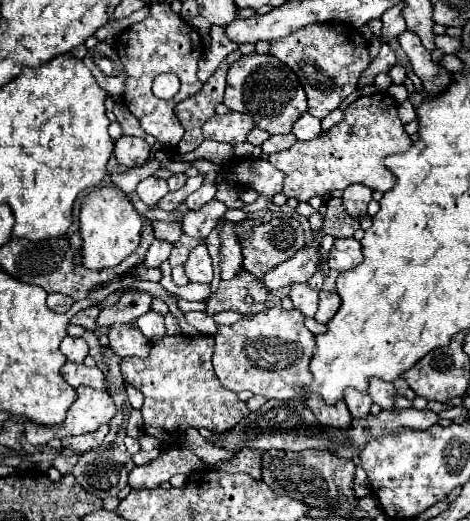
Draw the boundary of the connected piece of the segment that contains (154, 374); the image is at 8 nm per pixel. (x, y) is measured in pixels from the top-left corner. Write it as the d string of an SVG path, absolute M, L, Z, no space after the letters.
M165 335L151 345L147 359L131 357L121 361L121 375L125 383L145 395L145 403L141 407L145 435L159 439L163 445L171 445L191 427L225 433L251 413L247 403L241 401L235 391L223 387L217 379L211 363L213 351L215 341L209 335L191 339L183 335Z

